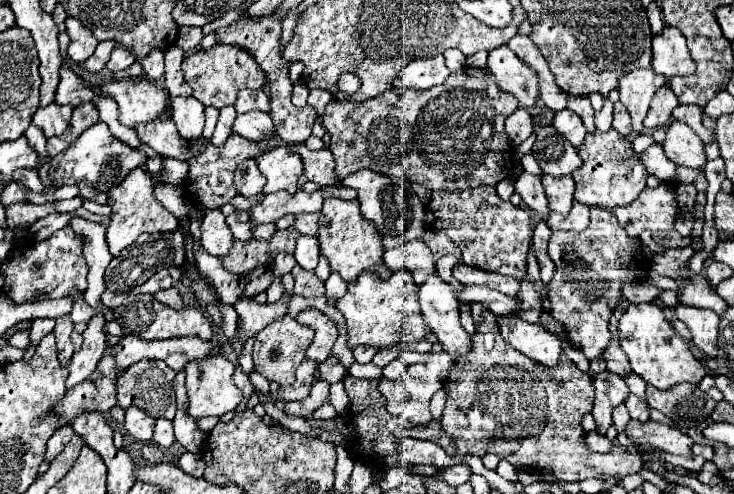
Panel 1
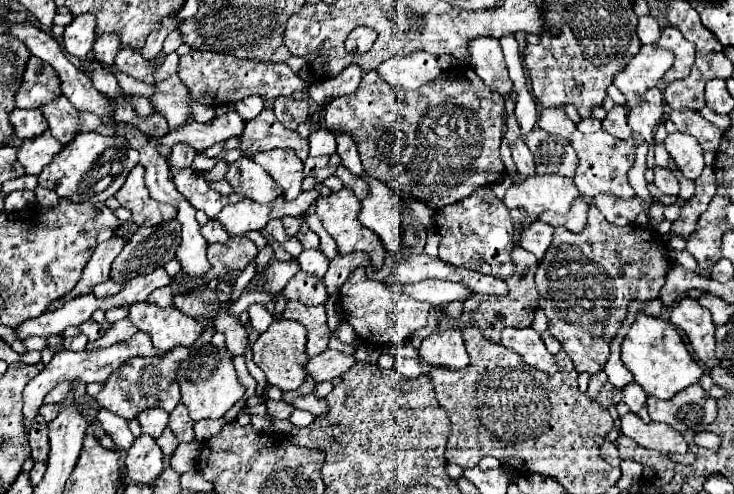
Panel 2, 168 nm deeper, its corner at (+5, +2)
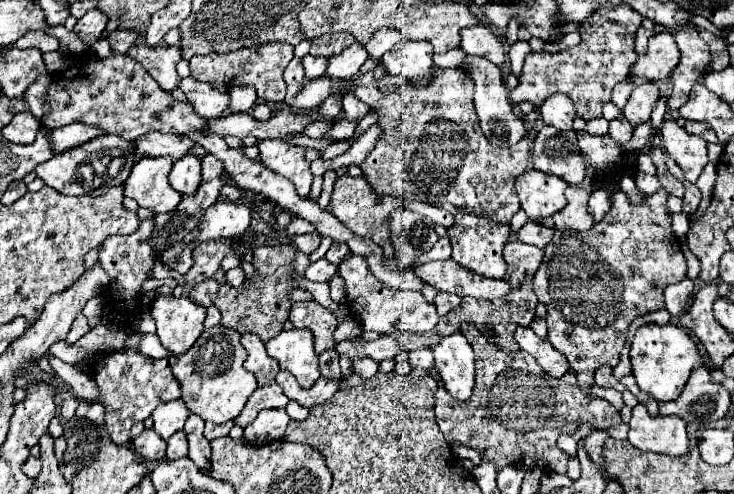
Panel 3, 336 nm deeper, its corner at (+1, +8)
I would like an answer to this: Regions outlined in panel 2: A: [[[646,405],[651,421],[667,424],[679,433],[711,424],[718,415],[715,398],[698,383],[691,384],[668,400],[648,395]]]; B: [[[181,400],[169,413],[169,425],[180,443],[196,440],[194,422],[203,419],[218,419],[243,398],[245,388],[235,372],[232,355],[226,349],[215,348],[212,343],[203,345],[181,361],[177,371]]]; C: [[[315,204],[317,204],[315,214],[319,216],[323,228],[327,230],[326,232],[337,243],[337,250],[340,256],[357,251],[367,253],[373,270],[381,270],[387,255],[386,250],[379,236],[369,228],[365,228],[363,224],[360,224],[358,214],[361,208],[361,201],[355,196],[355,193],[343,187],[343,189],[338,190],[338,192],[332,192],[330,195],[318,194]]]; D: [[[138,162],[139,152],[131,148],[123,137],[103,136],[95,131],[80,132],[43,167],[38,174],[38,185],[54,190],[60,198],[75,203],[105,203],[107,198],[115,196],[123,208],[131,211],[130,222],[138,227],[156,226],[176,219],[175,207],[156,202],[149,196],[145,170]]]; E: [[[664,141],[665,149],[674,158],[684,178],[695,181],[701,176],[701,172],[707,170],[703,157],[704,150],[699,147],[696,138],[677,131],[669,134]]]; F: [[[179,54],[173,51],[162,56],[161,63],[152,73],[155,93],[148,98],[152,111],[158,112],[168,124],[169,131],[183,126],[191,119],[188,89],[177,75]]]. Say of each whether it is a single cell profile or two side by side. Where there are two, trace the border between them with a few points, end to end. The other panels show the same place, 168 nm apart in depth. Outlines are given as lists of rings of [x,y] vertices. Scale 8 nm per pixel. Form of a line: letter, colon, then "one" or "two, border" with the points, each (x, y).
A: one
B: two, border (180, 403), (186, 407), (188, 417), (193, 423)
C: one
D: two, border (137, 162), (125, 179), (114, 195)
E: one
F: one

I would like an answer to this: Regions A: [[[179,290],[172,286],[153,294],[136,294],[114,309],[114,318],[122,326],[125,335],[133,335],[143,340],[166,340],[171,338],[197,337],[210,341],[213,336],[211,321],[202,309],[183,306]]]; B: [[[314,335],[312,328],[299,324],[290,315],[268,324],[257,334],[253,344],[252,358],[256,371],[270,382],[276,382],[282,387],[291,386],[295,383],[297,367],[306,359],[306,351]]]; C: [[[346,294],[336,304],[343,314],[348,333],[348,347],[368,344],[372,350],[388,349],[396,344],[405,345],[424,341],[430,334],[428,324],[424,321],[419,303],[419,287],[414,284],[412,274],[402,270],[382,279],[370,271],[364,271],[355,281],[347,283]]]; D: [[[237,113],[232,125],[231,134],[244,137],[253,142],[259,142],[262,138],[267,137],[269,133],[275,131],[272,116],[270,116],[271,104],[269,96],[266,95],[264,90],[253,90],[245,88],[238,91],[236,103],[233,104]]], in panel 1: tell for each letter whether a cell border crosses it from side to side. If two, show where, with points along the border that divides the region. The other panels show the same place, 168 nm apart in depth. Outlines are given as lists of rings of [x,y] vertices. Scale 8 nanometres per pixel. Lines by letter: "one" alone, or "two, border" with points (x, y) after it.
A: two, border (153, 297), (174, 309), (180, 309), (183, 306)
B: one
C: one
D: two, border (237, 113), (244, 113), (250, 110), (266, 111), (268, 113)

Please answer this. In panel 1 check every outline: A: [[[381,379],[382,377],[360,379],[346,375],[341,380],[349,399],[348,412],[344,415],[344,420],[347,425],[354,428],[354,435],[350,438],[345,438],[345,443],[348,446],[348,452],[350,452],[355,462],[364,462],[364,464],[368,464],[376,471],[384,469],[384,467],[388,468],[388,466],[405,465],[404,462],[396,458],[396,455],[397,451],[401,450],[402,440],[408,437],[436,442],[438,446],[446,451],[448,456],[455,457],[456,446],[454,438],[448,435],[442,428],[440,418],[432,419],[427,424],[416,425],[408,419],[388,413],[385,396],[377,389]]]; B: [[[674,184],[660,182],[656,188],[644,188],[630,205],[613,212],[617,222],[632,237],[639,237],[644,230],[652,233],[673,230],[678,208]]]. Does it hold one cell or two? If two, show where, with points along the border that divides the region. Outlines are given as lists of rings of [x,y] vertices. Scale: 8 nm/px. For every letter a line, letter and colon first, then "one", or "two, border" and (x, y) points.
A: one
B: one

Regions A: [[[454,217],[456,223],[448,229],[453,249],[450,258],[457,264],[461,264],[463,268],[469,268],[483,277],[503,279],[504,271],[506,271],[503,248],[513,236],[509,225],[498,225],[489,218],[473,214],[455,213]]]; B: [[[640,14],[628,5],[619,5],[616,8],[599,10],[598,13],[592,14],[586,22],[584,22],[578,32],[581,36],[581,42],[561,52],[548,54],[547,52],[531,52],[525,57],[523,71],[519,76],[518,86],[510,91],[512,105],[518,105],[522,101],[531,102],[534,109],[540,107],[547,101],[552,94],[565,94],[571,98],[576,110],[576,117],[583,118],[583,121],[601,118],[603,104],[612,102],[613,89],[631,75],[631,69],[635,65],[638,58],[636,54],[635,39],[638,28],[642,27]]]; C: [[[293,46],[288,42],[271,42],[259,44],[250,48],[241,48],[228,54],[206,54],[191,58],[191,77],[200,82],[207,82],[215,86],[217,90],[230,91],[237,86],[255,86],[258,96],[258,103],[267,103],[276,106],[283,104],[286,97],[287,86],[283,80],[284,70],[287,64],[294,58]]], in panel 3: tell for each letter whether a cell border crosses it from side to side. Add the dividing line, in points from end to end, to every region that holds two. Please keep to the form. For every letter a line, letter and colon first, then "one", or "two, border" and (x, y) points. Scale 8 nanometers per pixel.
A: one
B: one
C: one

